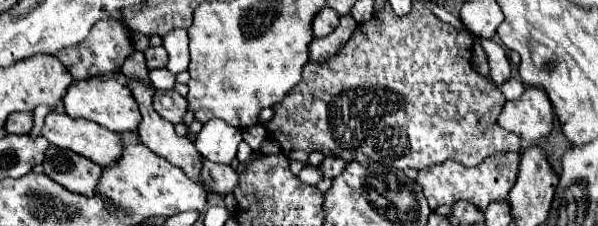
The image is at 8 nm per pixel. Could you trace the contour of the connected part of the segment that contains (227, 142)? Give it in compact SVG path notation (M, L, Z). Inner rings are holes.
M211 119L203 125L195 139L195 147L213 163L231 163L237 153L237 145L243 141L237 127L229 127L223 119Z

